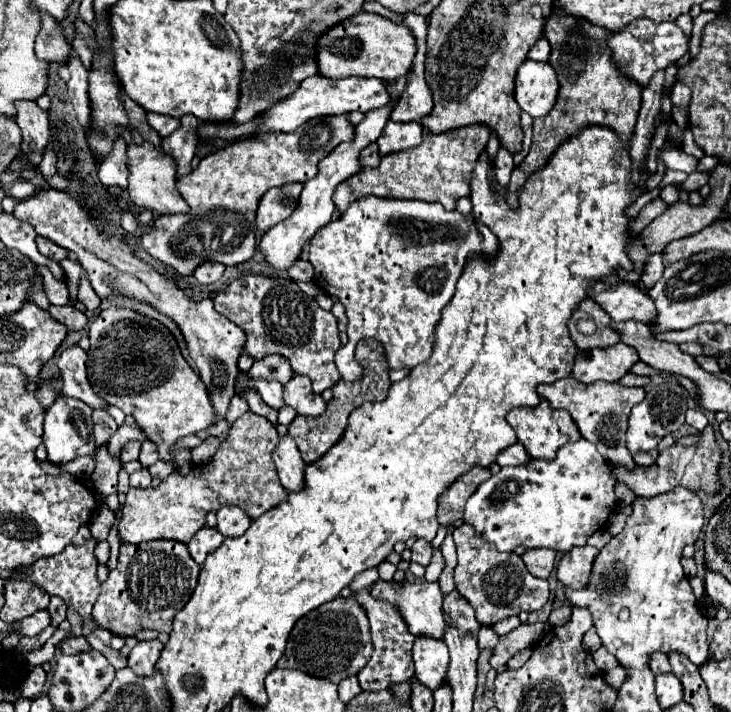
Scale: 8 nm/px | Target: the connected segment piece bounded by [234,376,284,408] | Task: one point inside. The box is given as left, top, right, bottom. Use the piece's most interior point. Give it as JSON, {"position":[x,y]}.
{"position":[271,392]}

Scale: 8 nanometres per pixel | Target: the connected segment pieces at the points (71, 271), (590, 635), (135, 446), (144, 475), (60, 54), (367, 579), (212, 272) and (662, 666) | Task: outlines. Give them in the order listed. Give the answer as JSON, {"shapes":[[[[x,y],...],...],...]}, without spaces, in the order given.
{"shapes":[[[[69,258],[64,259],[60,262],[61,267],[63,268],[65,275],[67,277],[68,290],[71,297],[71,303],[74,304],[76,302],[77,294],[78,294],[78,283],[81,277],[82,268],[80,264],[76,261],[73,261]]],[[[590,628],[586,634],[584,634],[584,640],[582,640],[582,646],[584,646],[584,650],[586,652],[596,652],[602,644],[600,644],[600,638],[598,638],[598,634],[596,634],[596,630],[594,628]]],[[[138,440],[126,442],[126,444],[122,446],[122,452],[120,452],[120,460],[122,460],[122,462],[130,462],[130,460],[136,460],[136,458],[138,458],[138,454],[140,454],[140,444],[142,444],[142,442],[138,442]]],[[[146,468],[130,474],[130,486],[132,488],[146,488],[146,486],[150,486],[150,482],[152,482],[152,476]]],[[[48,14],[42,16],[42,30],[36,38],[36,56],[50,64],[66,64],[70,58],[72,46],[66,44],[62,36],[62,26],[50,18]]],[[[376,567],[365,570],[364,572],[356,575],[354,579],[349,584],[352,592],[357,592],[358,590],[372,585],[379,579],[379,573]]],[[[206,262],[202,266],[196,268],[194,272],[194,278],[200,282],[200,284],[212,284],[216,282],[224,272],[224,264],[216,264],[216,262]]],[[[662,652],[652,654],[650,668],[652,668],[652,672],[654,672],[654,674],[666,674],[666,672],[670,672],[670,670],[672,670],[672,668],[670,668],[670,662],[668,662],[668,656],[666,656],[666,654],[662,654]]]]}

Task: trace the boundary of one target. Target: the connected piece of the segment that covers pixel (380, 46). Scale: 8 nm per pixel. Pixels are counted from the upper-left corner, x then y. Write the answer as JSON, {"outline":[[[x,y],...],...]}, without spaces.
{"outline":[[[360,12],[352,16],[352,20],[342,20],[336,28],[330,28],[316,44],[316,62],[320,68],[320,76],[326,78],[348,78],[348,76],[364,76],[364,78],[380,78],[380,80],[396,80],[406,76],[412,68],[416,54],[416,40],[412,30],[404,24],[394,24],[378,14]]]}

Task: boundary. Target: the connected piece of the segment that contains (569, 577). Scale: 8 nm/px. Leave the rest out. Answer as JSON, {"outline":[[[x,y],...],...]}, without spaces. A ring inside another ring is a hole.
{"outline":[[[592,546],[572,548],[568,554],[564,554],[564,558],[558,564],[558,580],[572,590],[586,588],[596,556],[598,550]]]}

